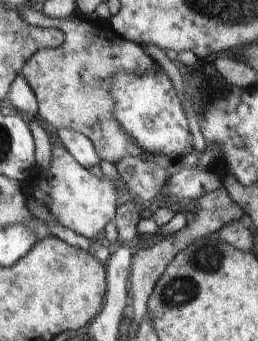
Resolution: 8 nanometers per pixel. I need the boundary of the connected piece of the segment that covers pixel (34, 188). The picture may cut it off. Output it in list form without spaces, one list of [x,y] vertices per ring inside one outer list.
[[[52,144],[52,159],[50,167],[43,169],[35,165],[28,177],[23,181],[28,196],[40,201],[48,208],[50,215],[64,225],[66,229],[80,233],[84,238],[92,240],[101,237],[106,225],[116,217],[118,209],[119,187],[115,181],[94,176],[84,166],[80,165],[64,147]]]

